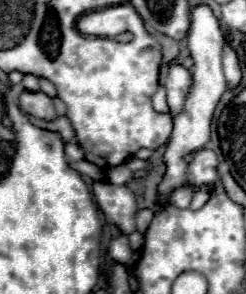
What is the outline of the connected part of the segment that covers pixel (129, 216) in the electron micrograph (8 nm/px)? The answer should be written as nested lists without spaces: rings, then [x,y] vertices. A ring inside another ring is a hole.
[[[95,181],[93,183],[93,195],[105,217],[121,229],[123,235],[129,235],[135,231],[135,213],[137,213],[137,201],[129,187],[125,185],[113,185],[107,181]]]

